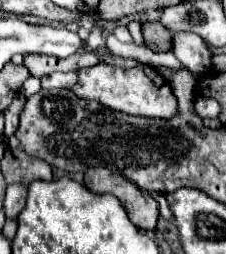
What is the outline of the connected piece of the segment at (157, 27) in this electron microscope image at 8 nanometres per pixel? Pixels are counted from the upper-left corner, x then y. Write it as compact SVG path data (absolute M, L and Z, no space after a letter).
M159 21L143 23L143 37L145 37L145 43L149 45L149 49L155 53L169 51L169 47L173 43L171 31L167 31Z

